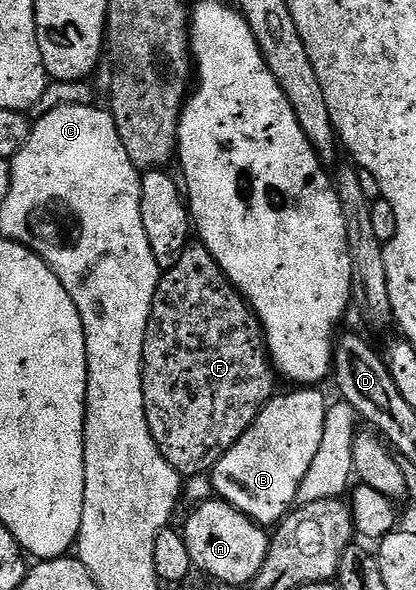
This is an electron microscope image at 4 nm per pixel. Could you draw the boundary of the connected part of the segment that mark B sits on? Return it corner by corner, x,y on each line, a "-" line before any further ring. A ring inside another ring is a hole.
298,386
290,391
294,392
271,398
254,419
253,426
222,455
220,462
216,462
212,469
212,488
217,499
228,501
233,508
263,526
277,525
295,507
304,474
308,474
308,466
312,466
312,458
316,458
320,442
324,442
328,407
325,394
318,392
322,390
314,386

